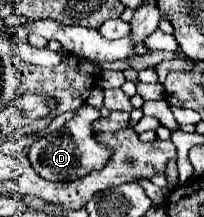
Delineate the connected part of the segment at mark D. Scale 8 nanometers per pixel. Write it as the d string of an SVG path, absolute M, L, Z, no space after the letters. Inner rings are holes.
M82 104L76 110L74 120L68 120L68 124L64 124L64 130L70 134L70 138L40 138L30 146L28 160L32 168L50 182L72 182L72 178L84 178L92 170L102 170L102 166L106 166L106 162L110 160L110 148L100 146L100 142L94 138L92 122L96 122L98 118L100 112L94 106Z

